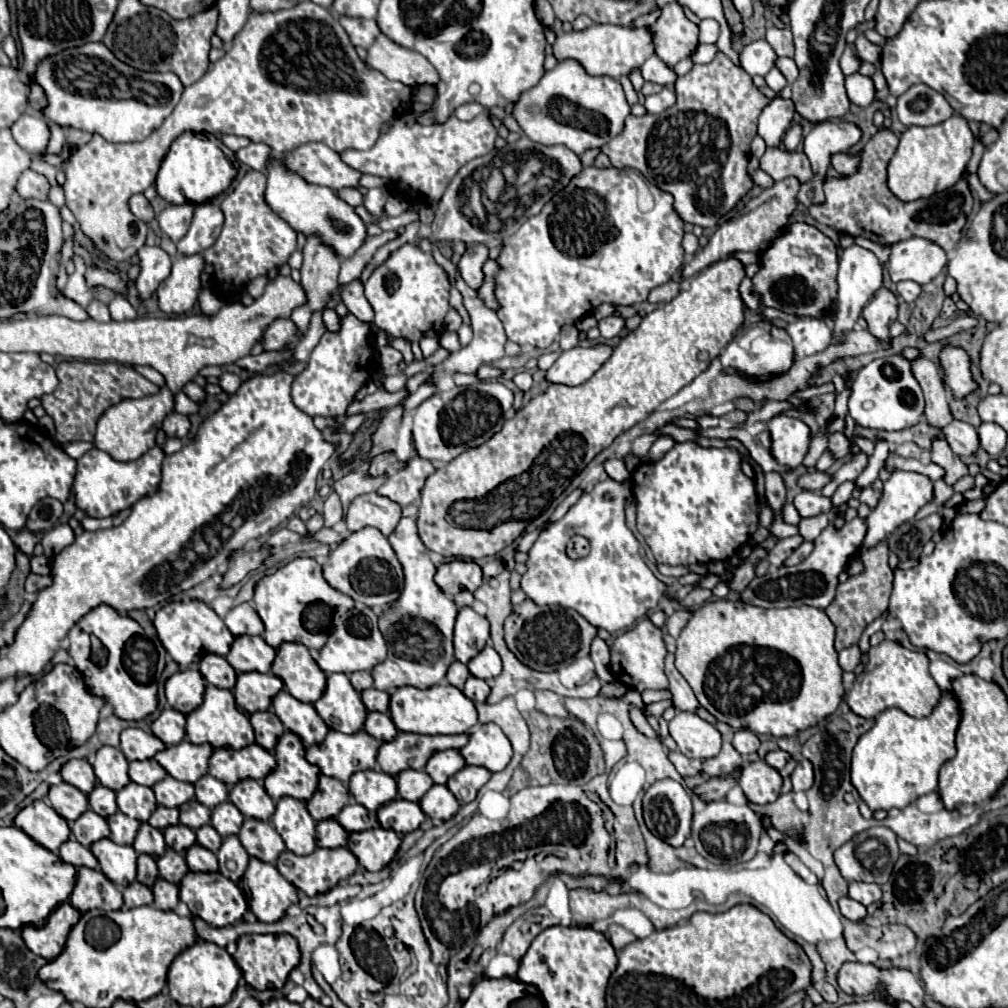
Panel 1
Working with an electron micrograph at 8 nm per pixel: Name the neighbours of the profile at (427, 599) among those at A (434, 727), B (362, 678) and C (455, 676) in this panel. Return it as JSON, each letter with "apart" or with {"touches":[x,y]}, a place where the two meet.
{"A":{"touches":[416,686]},"B":{"touches":[372,678]},"C":{"touches":[447,671]}}

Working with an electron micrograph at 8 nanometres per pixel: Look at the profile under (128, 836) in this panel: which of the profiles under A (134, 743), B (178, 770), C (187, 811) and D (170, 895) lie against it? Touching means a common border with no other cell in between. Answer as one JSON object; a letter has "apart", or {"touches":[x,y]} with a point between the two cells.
{"A":"apart","B":"apart","C":"apart","D":"apart"}

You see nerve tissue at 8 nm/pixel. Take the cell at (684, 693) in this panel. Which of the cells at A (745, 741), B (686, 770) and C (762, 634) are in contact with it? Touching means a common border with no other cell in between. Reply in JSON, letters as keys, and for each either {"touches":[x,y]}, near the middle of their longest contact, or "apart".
{"A":"apart","B":"apart","C":{"touches":[686,680]}}

